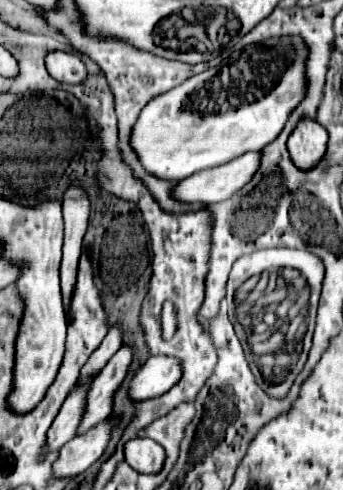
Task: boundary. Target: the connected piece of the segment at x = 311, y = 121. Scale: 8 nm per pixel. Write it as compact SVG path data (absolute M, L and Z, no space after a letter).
M301 118L287 140L287 148L295 166L307 170L325 154L327 132L315 118Z

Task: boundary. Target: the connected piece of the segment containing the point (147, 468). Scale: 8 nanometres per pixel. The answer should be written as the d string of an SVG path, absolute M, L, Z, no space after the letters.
M133 438L125 442L123 452L125 452L125 462L143 474L159 472L165 460L165 450L149 438Z

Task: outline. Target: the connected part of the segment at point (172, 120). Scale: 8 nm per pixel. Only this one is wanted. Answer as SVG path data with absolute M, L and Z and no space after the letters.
M297 36L269 38L261 44L251 44L243 50L235 50L219 66L209 68L185 80L177 88L171 88L169 92L163 92L149 100L133 124L129 146L137 154L147 174L169 182L183 180L185 176L191 176L199 170L221 166L245 152L259 152L279 136L283 124L289 118L289 112L305 96L305 58L307 48Z

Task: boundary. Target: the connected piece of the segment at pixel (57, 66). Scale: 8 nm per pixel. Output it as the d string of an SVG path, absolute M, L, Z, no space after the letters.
M55 50L45 56L45 64L51 78L55 78L57 82L81 84L81 80L87 78L87 68L79 56L71 56L67 52Z

